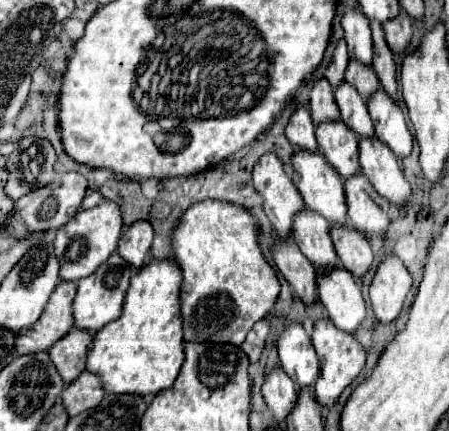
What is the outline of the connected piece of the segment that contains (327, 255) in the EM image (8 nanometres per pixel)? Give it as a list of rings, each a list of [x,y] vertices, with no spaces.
[[[303,209],[293,219],[293,241],[313,265],[335,265],[337,253],[331,243],[329,223],[317,213]]]

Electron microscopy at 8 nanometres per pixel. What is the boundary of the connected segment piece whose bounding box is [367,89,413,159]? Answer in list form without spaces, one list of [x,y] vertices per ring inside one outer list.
[[[377,89],[377,93],[369,97],[367,107],[375,125],[375,135],[387,143],[399,159],[407,157],[411,153],[413,137],[405,125],[405,115],[397,101],[393,101],[383,89]]]

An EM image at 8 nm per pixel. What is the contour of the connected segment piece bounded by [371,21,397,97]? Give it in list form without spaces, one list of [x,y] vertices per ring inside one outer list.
[[[371,21],[373,29],[373,69],[379,77],[381,87],[391,95],[397,97],[397,79],[395,79],[395,61],[393,53],[385,41],[383,27],[377,21]]]

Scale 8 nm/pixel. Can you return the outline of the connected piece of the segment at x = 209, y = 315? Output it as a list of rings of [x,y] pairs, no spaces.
[[[205,199],[191,205],[177,219],[177,225],[171,235],[173,261],[183,273],[181,283],[181,317],[183,317],[183,335],[185,341],[213,341],[213,343],[231,343],[241,345],[253,323],[261,321],[277,301],[279,281],[273,267],[265,261],[259,243],[255,217],[245,209],[233,203]]]

